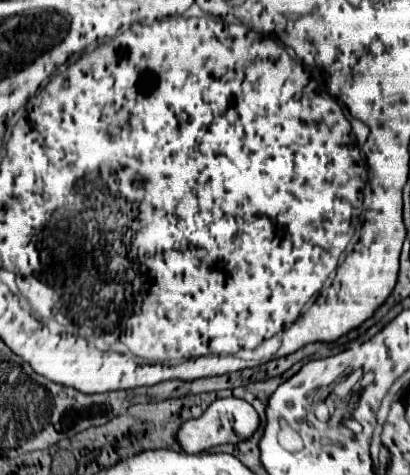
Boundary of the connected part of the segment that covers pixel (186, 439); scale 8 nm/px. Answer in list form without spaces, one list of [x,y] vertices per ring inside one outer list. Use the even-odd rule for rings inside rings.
[[[222,398],[222,400],[214,400],[208,410],[200,416],[200,418],[192,418],[192,420],[186,420],[178,432],[176,432],[176,440],[178,444],[182,446],[182,450],[186,454],[202,454],[214,446],[220,446],[220,444],[238,444],[242,440],[248,440],[256,428],[258,428],[258,414],[256,410],[246,402],[246,400],[240,400],[240,398]]]

